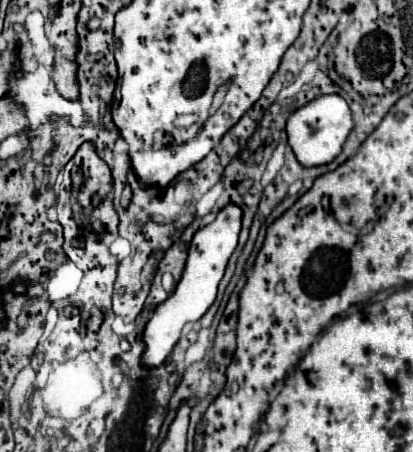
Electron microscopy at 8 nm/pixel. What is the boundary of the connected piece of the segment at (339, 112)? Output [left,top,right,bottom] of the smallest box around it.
[286,95,352,167]

